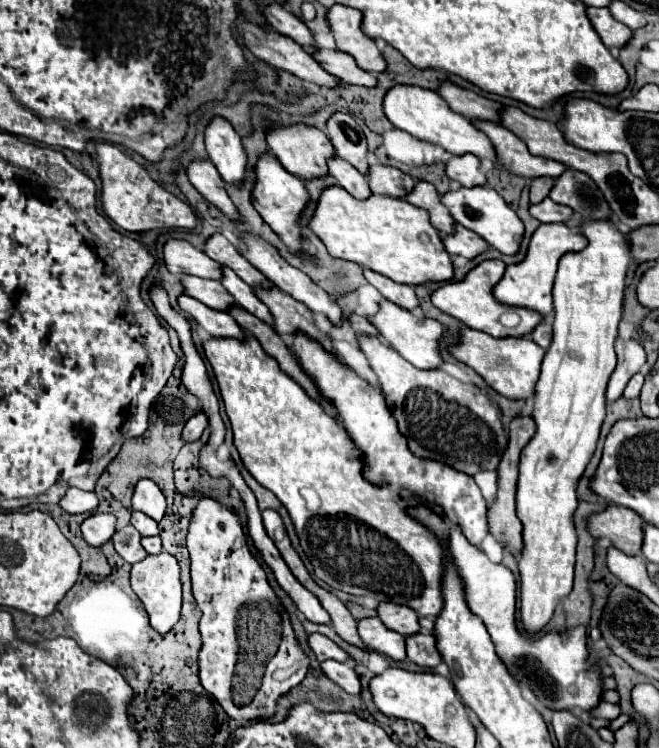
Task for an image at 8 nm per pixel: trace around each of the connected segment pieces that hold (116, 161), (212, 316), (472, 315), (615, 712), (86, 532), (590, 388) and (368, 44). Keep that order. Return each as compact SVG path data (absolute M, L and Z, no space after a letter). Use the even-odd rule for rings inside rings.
M98 143L98 163L102 177L102 203L106 215L122 229L132 233L144 233L150 229L188 229L196 227L196 215L188 203L180 201L156 181L150 179L144 167L134 159L128 159L116 145Z
M182 295L178 299L180 309L188 315L192 315L200 327L204 327L212 337L224 339L224 337L238 337L242 339L244 331L238 327L238 323L234 323L234 319L230 319L228 313L224 311L216 311L206 307L204 303L200 303L198 299L192 299L188 295Z
M496 259L496 261L484 261L484 263L480 263L476 269L472 269L472 271L466 275L464 281L460 281L460 283L448 281L448 283L444 283L438 291L434 291L434 293L432 293L432 303L434 303L440 311L444 311L444 313L456 317L458 321L462 321L464 325L468 325L470 329L484 331L484 333L488 333L488 335L492 335L492 337L498 337L498 339L500 339L500 337L526 337L526 335L530 335L530 331L534 331L534 327L536 327L538 323L544 321L544 315L536 313L534 309L508 307L508 305L496 301L492 289L494 289L494 285L502 279L504 269L506 269L506 265L504 265L502 261L498 261L498 259ZM508 311L518 313L520 321L518 321L516 327L504 327L504 325L502 325L502 315L508 313Z
M602 701L602 703L596 707L596 711L594 711L594 717L604 717L604 719L608 719L608 721L616 719L618 715L620 715L620 707L618 707L618 705L612 705L612 703L606 703L606 701Z
M92 513L82 523L82 535L84 535L88 545L100 547L114 535L114 525L116 525L114 515L110 515L110 513Z
M586 221L582 235L588 239L588 247L578 253L568 253L560 259L556 283L554 283L554 339L544 355L540 379L534 393L532 419L536 433L522 449L520 477L516 493L518 519L524 525L524 551L518 561L520 591L522 591L522 623L526 631L540 631L552 617L560 599L572 589L574 555L576 555L576 527L574 511L578 507L576 485L582 477L598 441L600 425L606 415L606 383L616 367L614 341L618 335L618 323L622 319L624 279L630 263L630 245L612 221Z
M334 5L328 11L328 21L338 49L352 55L360 69L370 73L386 71L386 61L382 53L378 51L376 43L362 31L360 11L346 5Z

